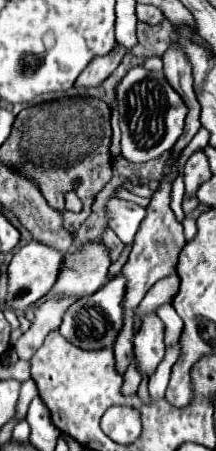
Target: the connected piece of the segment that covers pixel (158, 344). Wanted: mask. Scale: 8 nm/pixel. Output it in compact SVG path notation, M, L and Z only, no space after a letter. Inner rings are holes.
M153 312L143 316L141 320L141 328L135 334L135 358L139 362L139 370L141 374L151 376L157 368L157 364L161 362L163 354L165 354L165 326L161 322L161 318Z

